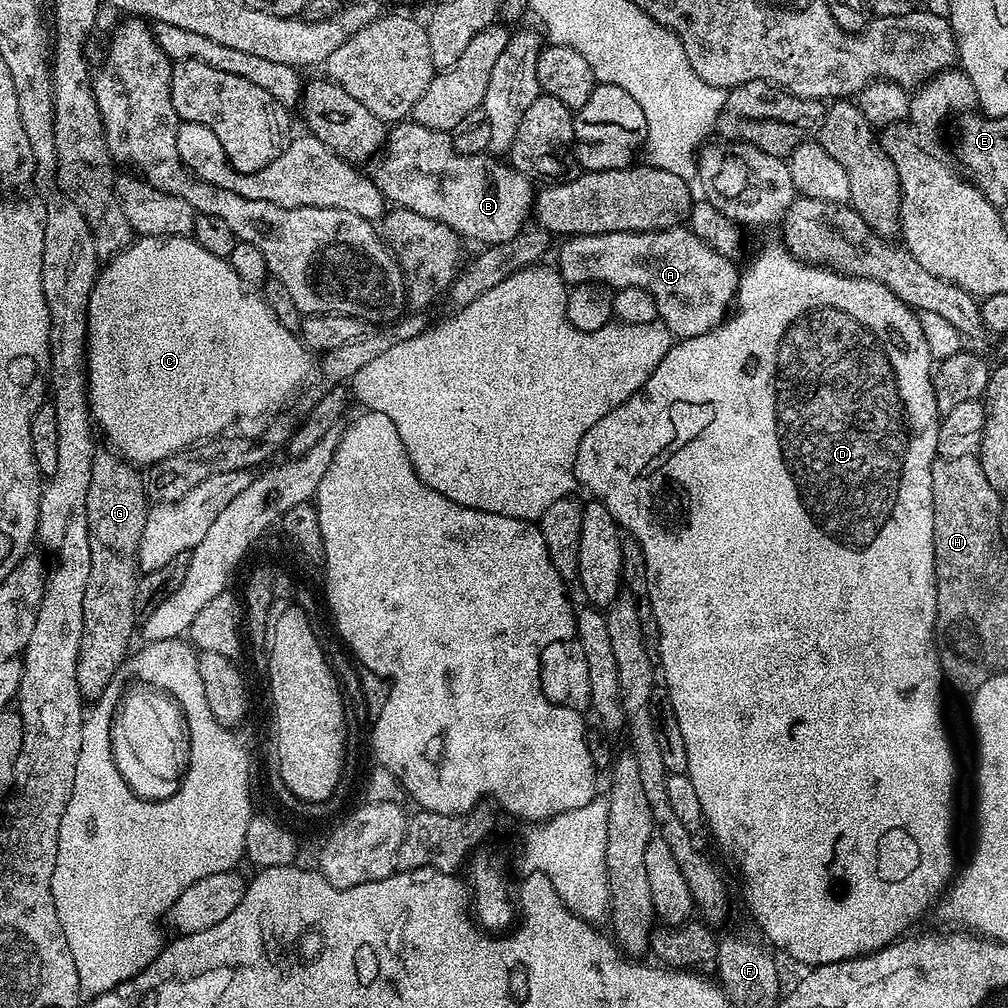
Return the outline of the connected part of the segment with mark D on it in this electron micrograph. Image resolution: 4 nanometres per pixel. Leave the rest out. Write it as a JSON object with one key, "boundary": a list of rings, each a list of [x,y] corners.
{"boundary":[[[779,243],[776,244],[762,249],[745,268],[742,268],[740,285],[736,287],[734,301],[735,311],[738,310],[740,313],[737,316],[729,315],[723,324],[710,329],[706,334],[673,343],[672,349],[666,354],[666,358],[662,358],[662,362],[658,362],[647,382],[626,403],[610,410],[606,418],[598,418],[598,422],[594,422],[590,430],[586,430],[578,446],[574,470],[577,485],[581,489],[589,488],[596,495],[593,497],[604,504],[606,510],[610,510],[617,525],[625,533],[630,534],[631,539],[638,542],[646,558],[648,598],[653,604],[654,618],[658,622],[658,630],[661,631],[658,668],[662,673],[663,687],[668,690],[672,709],[678,718],[678,727],[682,729],[682,738],[686,742],[688,759],[686,775],[690,778],[690,782],[694,782],[694,790],[698,793],[698,803],[702,806],[707,831],[712,831],[713,838],[722,847],[728,848],[729,854],[736,859],[736,868],[744,875],[744,900],[748,903],[753,918],[760,923],[760,928],[764,931],[763,939],[773,949],[781,948],[786,955],[793,956],[798,963],[815,966],[853,960],[856,956],[867,956],[887,948],[889,944],[901,939],[905,935],[904,931],[932,903],[933,907],[943,897],[954,879],[952,795],[956,792],[956,760],[952,757],[952,744],[948,741],[947,730],[944,729],[944,708],[940,705],[942,669],[940,658],[936,655],[936,567],[932,505],[932,463],[938,459],[936,447],[942,414],[934,402],[932,385],[934,361],[930,354],[930,346],[926,346],[920,318],[914,309],[909,304],[904,304],[902,298],[898,298],[898,294],[894,294],[882,282],[845,276],[842,272],[833,272],[827,266],[809,264],[808,261],[793,256]]]}

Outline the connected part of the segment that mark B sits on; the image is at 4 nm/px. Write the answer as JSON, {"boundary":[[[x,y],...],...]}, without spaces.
{"boundary":[[[400,122],[395,125],[396,128],[387,133],[386,143],[382,149],[382,155],[379,157],[380,165],[377,166],[376,172],[374,171],[374,179],[377,186],[380,188],[380,193],[383,194],[385,201],[396,203],[395,207],[400,210],[407,210],[414,214],[422,214],[422,218],[430,218],[431,220],[438,221],[439,224],[450,226],[461,238],[465,241],[477,240],[480,246],[487,246],[489,244],[501,244],[510,238],[514,238],[518,233],[525,231],[526,225],[524,224],[534,212],[534,184],[529,177],[523,176],[522,173],[516,171],[511,163],[504,162],[499,164],[497,157],[492,154],[485,154],[483,156],[463,156],[454,150],[452,145],[452,137],[449,133],[439,132],[438,130],[430,130],[430,126],[422,126],[415,122]]]}

